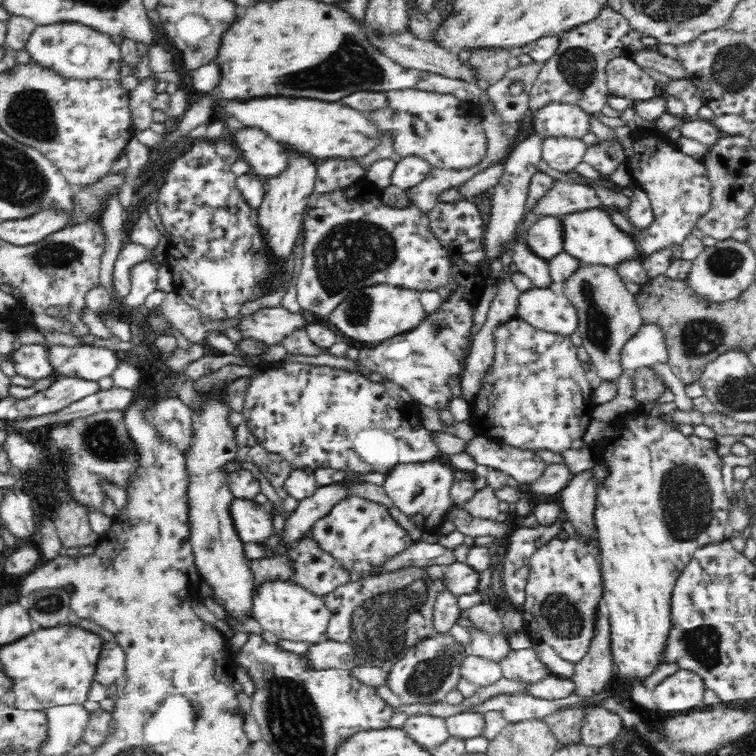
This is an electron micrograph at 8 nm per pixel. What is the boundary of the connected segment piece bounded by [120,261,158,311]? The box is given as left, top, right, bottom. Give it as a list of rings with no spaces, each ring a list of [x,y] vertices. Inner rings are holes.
[[[145,261],[135,265],[130,272],[131,291],[120,301],[130,307],[130,311],[144,303],[145,298],[156,290],[158,280],[158,265],[152,261]]]

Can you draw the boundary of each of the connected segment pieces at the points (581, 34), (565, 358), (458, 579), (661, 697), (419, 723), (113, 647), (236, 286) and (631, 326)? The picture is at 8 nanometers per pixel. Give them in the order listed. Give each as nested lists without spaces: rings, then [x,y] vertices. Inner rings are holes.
[[[602,8],[599,16],[591,22],[572,28],[562,34],[556,53],[543,64],[531,88],[529,107],[536,111],[548,102],[557,100],[576,104],[586,113],[600,113],[609,97],[607,74],[608,62],[617,57],[631,58],[645,49],[641,33],[632,29],[626,18],[612,8]]]
[[[514,318],[492,330],[492,341],[492,363],[480,380],[478,394],[469,402],[468,421],[474,435],[486,436],[522,451],[549,450],[561,455],[571,449],[572,442],[584,436],[597,403],[593,399],[594,388],[584,376],[584,368],[578,361],[578,348],[570,341],[570,336],[538,330],[522,319]]]
[[[452,562],[444,566],[444,575],[442,583],[444,588],[457,598],[464,594],[473,594],[478,592],[477,585],[479,577],[483,577],[480,573],[472,570],[465,562]]]
[[[679,669],[655,687],[653,700],[664,712],[682,714],[703,707],[702,698],[705,689],[704,681],[698,674]]]
[[[410,715],[402,729],[428,752],[440,746],[449,737],[444,719],[432,715]]]
[[[102,640],[100,656],[97,658],[95,681],[109,686],[116,684],[125,668],[125,652],[118,643]]]
[[[228,134],[215,140],[196,140],[190,150],[174,160],[156,201],[168,236],[164,265],[172,274],[173,290],[184,302],[198,309],[204,321],[230,320],[238,316],[246,302],[270,294],[273,284],[286,276],[287,261],[271,254],[271,248],[261,235],[257,209],[246,202],[236,187],[236,175],[231,166],[239,158],[240,152]]]
[[[579,264],[578,269],[568,276],[568,280],[558,290],[568,297],[568,301],[576,309],[576,315],[578,315],[576,332],[582,338],[582,348],[586,349],[588,356],[590,356],[592,368],[601,380],[618,378],[623,373],[623,370],[620,369],[620,350],[643,324],[635,294],[631,294],[626,289],[623,279],[617,272],[617,267]]]

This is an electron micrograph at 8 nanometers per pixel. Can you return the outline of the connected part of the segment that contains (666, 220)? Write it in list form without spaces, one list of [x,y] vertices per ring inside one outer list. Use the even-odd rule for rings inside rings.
[[[653,130],[633,133],[634,154],[626,158],[629,174],[636,187],[647,193],[654,211],[654,222],[635,234],[635,242],[642,256],[682,244],[696,227],[696,220],[706,214],[710,208],[710,181],[706,176],[706,167],[698,159],[687,156],[673,145],[673,137]]]

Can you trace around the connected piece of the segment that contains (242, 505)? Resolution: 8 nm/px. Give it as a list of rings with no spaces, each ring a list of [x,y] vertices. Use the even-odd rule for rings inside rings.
[[[234,498],[228,513],[242,544],[262,543],[273,536],[273,514],[269,504],[261,505],[254,500]]]

